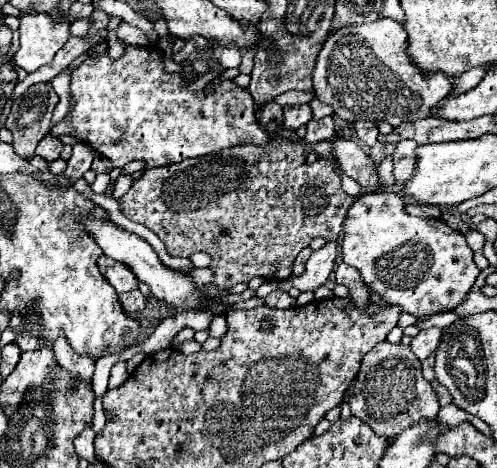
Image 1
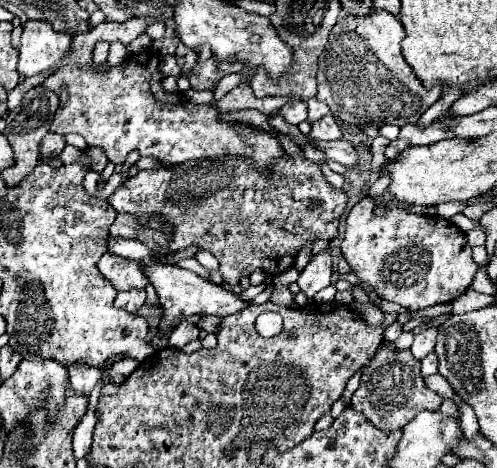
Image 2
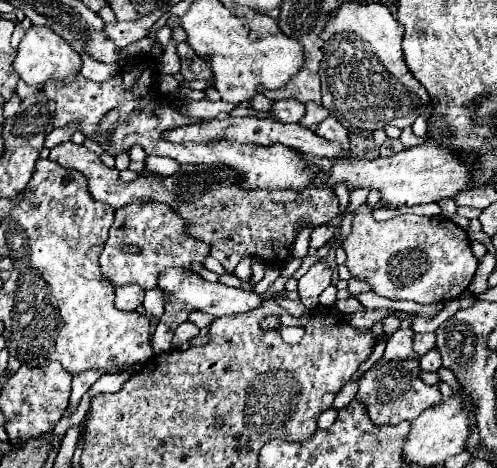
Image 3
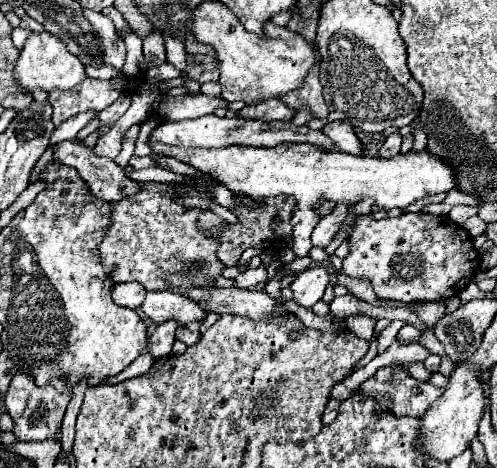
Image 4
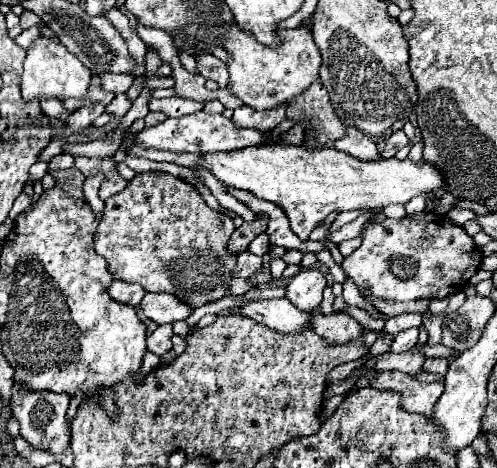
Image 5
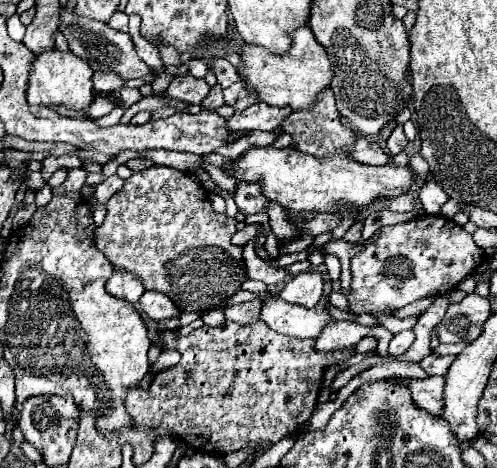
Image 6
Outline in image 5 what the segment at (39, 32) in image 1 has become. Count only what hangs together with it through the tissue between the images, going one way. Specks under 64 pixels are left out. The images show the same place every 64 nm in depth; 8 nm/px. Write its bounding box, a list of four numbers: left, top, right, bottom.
[22,38,92,98]

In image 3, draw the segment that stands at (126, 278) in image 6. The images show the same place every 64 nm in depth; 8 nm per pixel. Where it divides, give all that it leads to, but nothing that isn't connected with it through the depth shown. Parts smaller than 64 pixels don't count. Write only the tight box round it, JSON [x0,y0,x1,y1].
[116,284,144,310]

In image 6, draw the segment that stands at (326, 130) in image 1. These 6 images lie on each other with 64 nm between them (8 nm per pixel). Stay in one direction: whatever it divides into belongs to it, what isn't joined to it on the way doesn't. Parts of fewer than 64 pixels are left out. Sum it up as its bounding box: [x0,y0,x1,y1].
[352,138,392,166]

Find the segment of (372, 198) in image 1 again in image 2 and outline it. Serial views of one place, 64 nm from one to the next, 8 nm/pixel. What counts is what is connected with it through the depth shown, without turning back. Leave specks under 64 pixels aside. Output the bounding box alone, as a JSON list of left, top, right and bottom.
[342,198,478,310]

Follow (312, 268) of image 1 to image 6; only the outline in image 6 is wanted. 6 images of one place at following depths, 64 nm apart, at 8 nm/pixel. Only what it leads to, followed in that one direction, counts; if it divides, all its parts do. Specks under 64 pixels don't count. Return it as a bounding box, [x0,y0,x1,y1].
[280,272,324,308]

